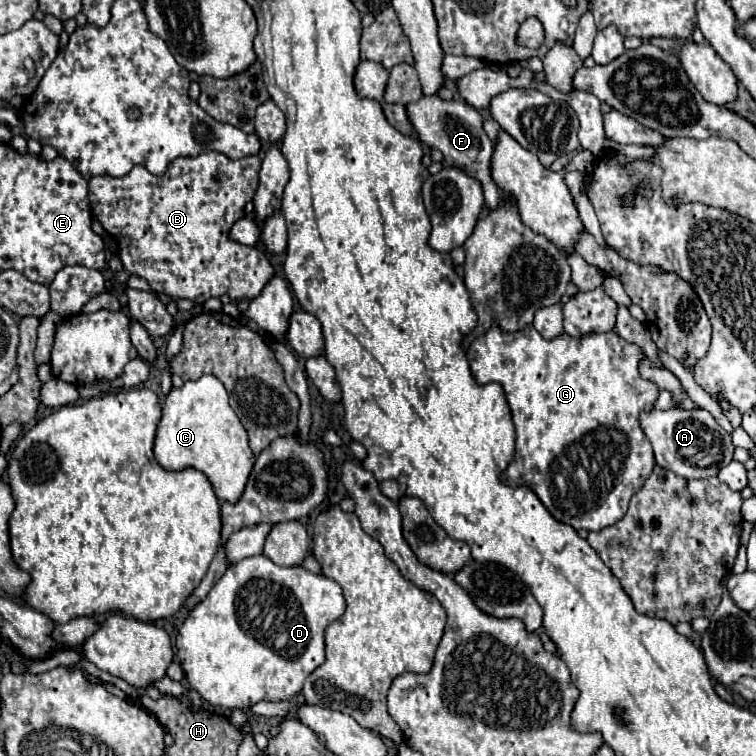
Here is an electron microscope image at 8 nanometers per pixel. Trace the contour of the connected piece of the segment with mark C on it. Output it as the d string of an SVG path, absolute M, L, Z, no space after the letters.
M215 375L185 381L181 389L173 389L165 397L163 417L153 441L153 455L163 469L199 469L211 481L217 499L229 503L241 499L255 463L247 431L231 409L229 395Z

